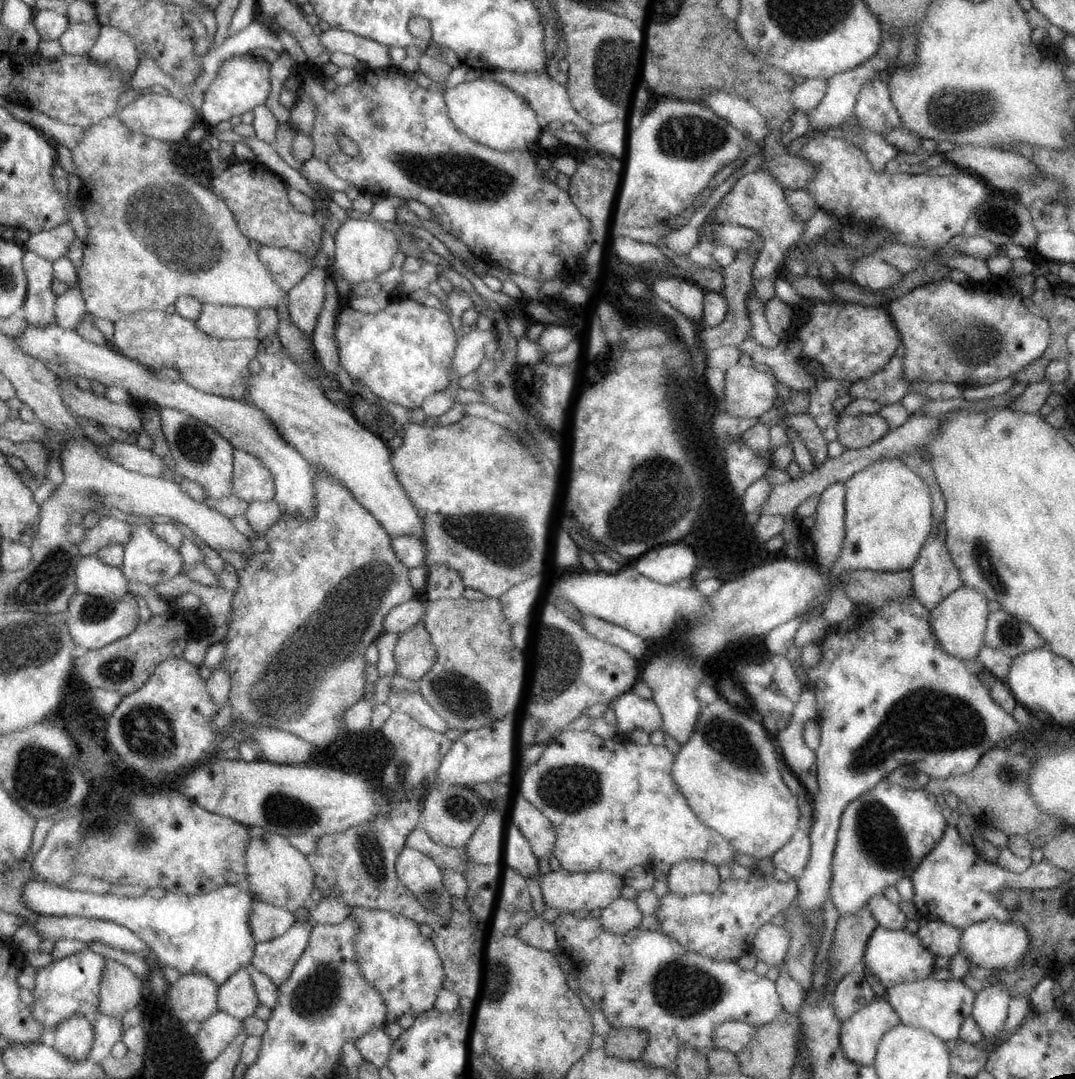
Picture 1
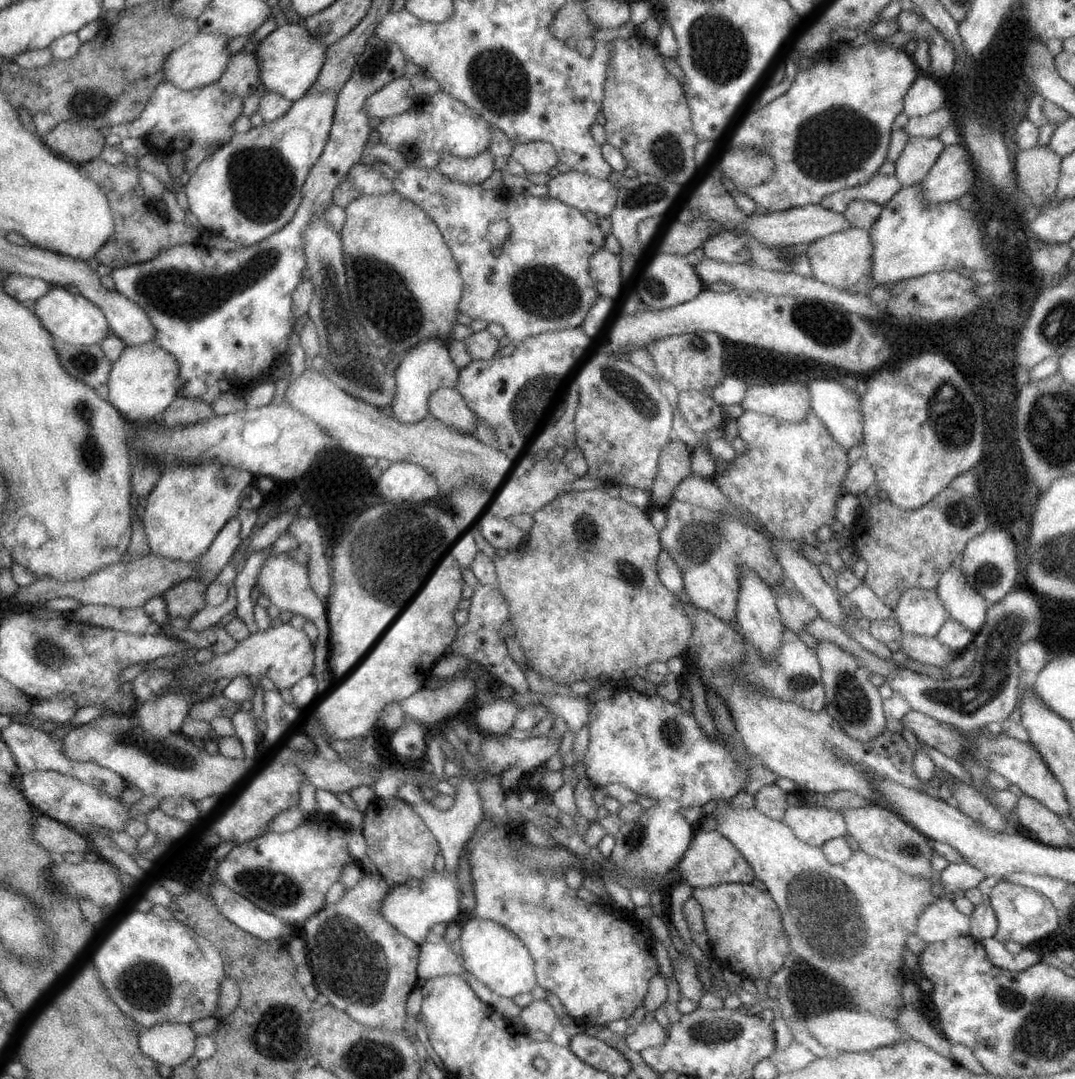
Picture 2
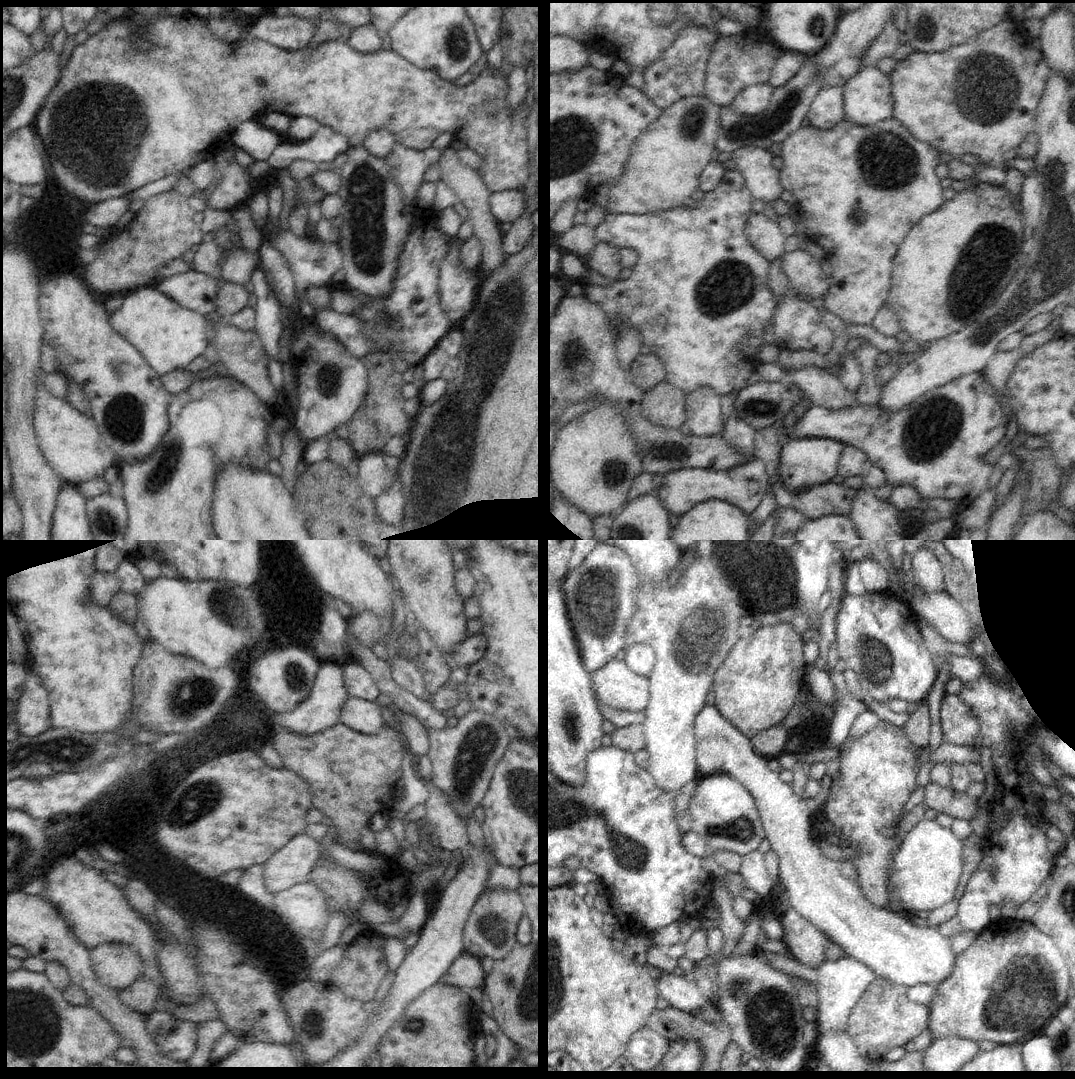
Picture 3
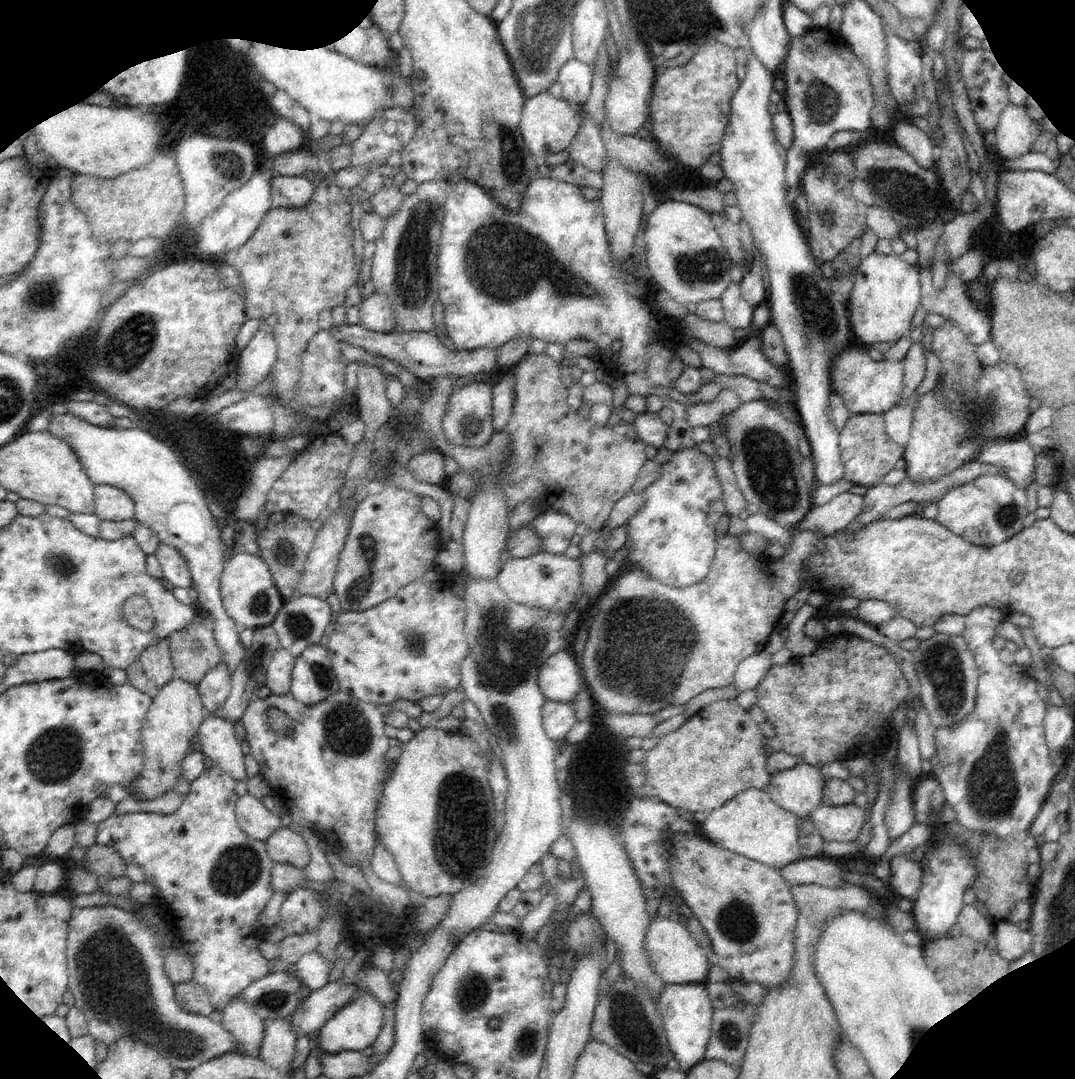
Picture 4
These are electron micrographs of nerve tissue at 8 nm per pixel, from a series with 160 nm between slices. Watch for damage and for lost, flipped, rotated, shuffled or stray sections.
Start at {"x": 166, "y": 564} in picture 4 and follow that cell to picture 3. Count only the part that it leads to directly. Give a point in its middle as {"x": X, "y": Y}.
{"x": 174, "y": 1036}

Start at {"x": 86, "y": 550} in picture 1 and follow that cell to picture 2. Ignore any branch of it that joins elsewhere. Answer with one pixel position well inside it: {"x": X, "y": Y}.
{"x": 926, "y": 651}

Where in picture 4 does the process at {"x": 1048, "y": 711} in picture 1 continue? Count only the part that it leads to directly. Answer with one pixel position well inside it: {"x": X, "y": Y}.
{"x": 687, "y": 1011}

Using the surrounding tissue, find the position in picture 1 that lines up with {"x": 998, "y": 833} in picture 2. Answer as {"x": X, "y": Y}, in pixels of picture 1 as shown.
{"x": 35, "y": 362}

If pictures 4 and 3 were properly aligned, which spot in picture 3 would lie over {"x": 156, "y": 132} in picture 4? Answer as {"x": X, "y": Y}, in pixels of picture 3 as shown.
{"x": 226, "y": 618}

